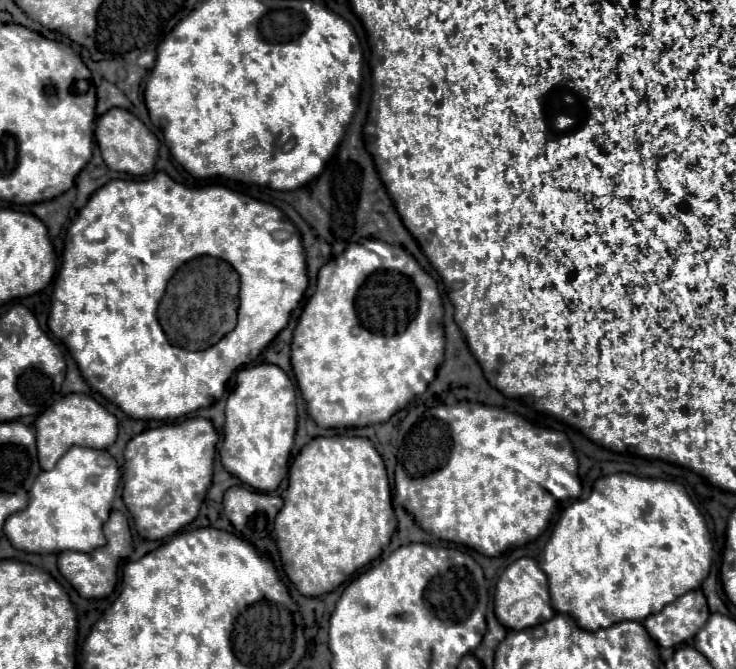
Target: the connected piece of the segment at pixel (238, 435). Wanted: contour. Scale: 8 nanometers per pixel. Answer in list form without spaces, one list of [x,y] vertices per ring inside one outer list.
[[[261,363],[245,367],[235,377],[235,389],[227,399],[225,417],[225,441],[219,451],[223,467],[249,487],[273,493],[287,473],[297,427],[293,383],[277,365]]]

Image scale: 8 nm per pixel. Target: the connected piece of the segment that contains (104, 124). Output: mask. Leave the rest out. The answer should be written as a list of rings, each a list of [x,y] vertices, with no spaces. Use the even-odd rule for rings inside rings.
[[[109,109],[105,115],[101,115],[97,119],[97,127],[95,127],[95,139],[99,143],[103,161],[107,163],[109,169],[119,171],[119,173],[127,173],[127,175],[147,175],[153,171],[155,167],[155,159],[157,159],[157,137],[129,111],[125,109]]]

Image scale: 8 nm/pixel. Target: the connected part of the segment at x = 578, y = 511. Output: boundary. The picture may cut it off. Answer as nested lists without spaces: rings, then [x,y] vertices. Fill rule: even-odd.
[[[615,473],[597,479],[593,483],[593,493],[587,499],[573,501],[561,513],[553,535],[545,545],[541,569],[549,581],[553,609],[571,615],[583,629],[597,631],[627,619],[645,621],[667,603],[673,603],[679,595],[699,589],[709,575],[711,559],[711,535],[681,483]]]

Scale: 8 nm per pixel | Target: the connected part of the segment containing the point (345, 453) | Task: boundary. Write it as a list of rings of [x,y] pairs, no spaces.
[[[315,437],[293,459],[289,467],[285,505],[277,515],[275,533],[283,569],[301,595],[319,597],[335,591],[355,571],[381,555],[395,529],[397,519],[391,507],[391,489],[385,463],[367,437]]]

